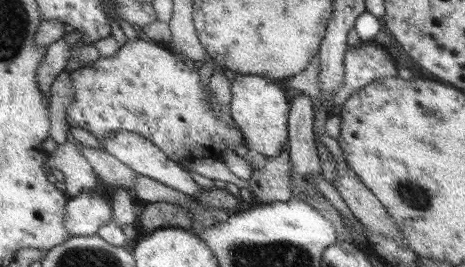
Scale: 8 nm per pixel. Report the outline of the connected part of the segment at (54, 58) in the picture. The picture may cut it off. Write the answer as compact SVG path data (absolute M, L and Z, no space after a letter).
M64 38L47 47L46 58L43 59L42 66L39 66L38 70L38 78L47 101L51 98L51 84L55 82L57 74L65 71L69 58L71 58L71 47Z

